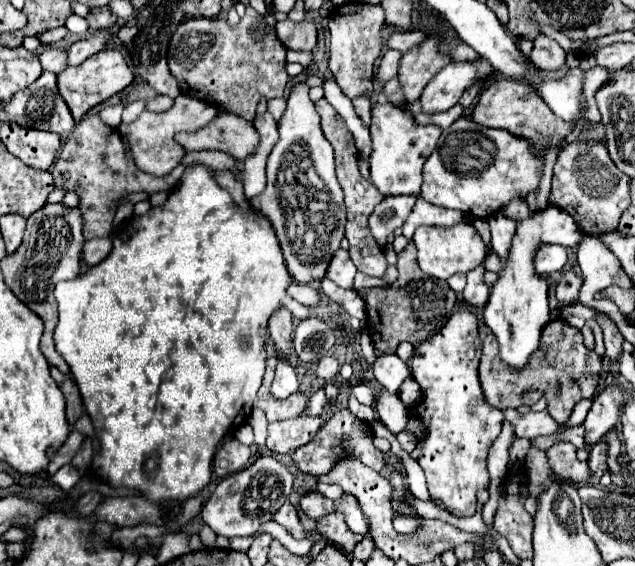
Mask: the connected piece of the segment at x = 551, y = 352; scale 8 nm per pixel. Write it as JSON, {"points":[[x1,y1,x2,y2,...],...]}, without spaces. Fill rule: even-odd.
{"points":[[556,318,550,324,546,324,546,328,542,330,540,348,532,352,532,360,528,360,528,366,524,366,520,372,512,372,512,368,508,368,508,364,500,360,496,338,492,336,492,330,486,324,480,326,480,338,484,344,482,362,480,362,480,382,482,382,486,402,498,410,532,406,542,396,546,396,548,414,556,422,566,424,578,400,582,398,594,400,598,396,602,360,584,346,582,332,572,328,562,318]]}

